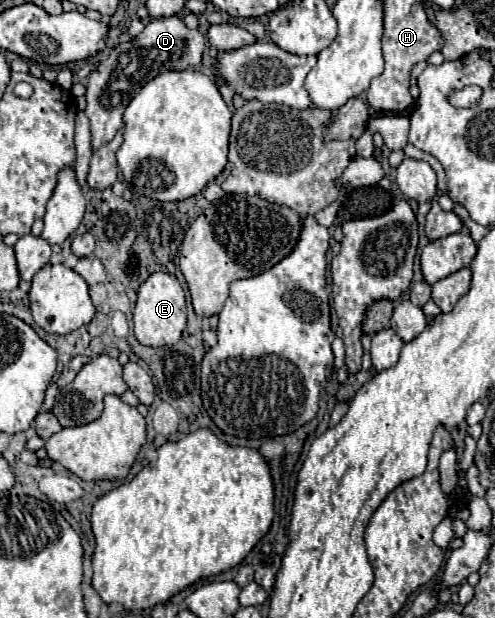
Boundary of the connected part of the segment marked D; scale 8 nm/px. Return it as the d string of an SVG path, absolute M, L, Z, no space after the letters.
M179 16L151 20L139 36L117 44L87 78L85 114L91 122L93 148L113 140L113 136L123 128L123 112L133 96L143 88L143 84L167 70L187 70L199 66L203 50L205 36L199 30L189 30Z

